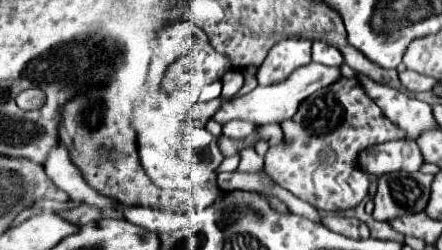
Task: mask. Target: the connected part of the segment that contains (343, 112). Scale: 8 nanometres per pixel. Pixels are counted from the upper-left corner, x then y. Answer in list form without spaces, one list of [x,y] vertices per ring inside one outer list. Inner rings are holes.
[[[339,78],[327,88],[311,94],[307,100],[301,102],[295,118],[281,122],[281,128],[285,138],[277,148],[267,150],[263,170],[271,176],[275,184],[289,190],[299,200],[309,202],[317,210],[327,210],[327,212],[347,210],[357,206],[361,200],[365,200],[369,188],[369,172],[357,166],[357,156],[363,150],[381,142],[407,138],[407,134],[401,128],[397,128],[389,118],[383,116],[383,112],[377,108],[375,102],[369,102],[365,90],[361,90],[359,82],[353,78]]]

